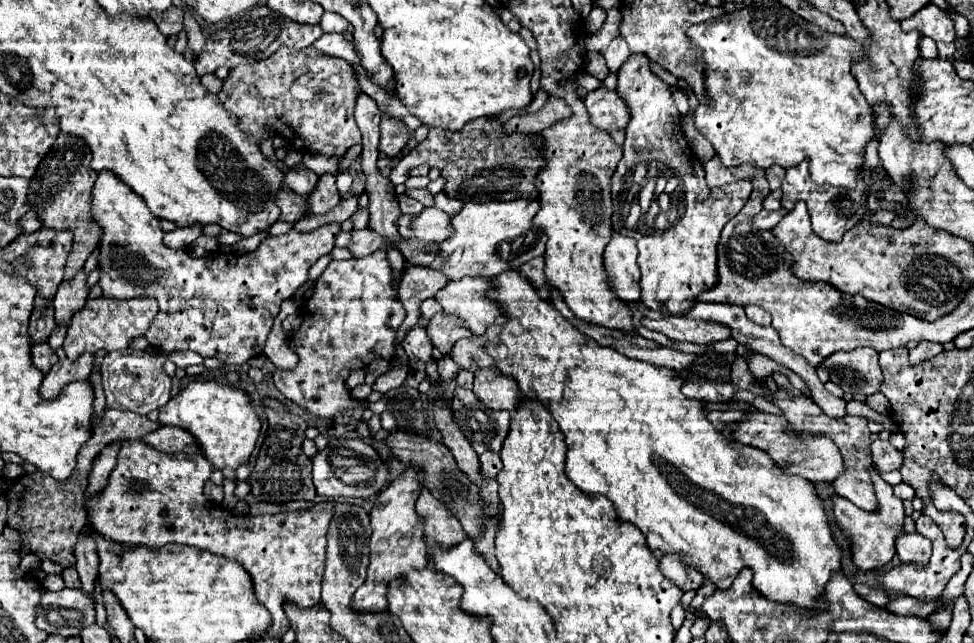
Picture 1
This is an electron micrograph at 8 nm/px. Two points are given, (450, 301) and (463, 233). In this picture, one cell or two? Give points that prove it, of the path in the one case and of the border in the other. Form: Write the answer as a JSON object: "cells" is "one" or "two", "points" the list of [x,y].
{"cells":"two","points":[[448,281],[460,280],[464,277],[479,277],[490,279]]}

